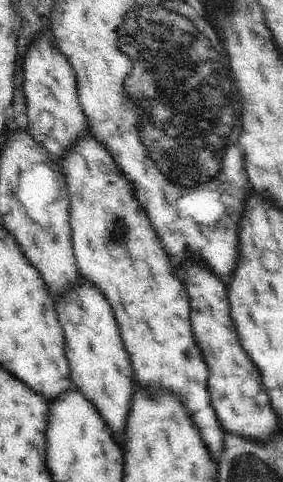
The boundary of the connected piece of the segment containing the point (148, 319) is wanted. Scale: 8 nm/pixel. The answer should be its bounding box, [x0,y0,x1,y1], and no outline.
[61,129,223,455]

